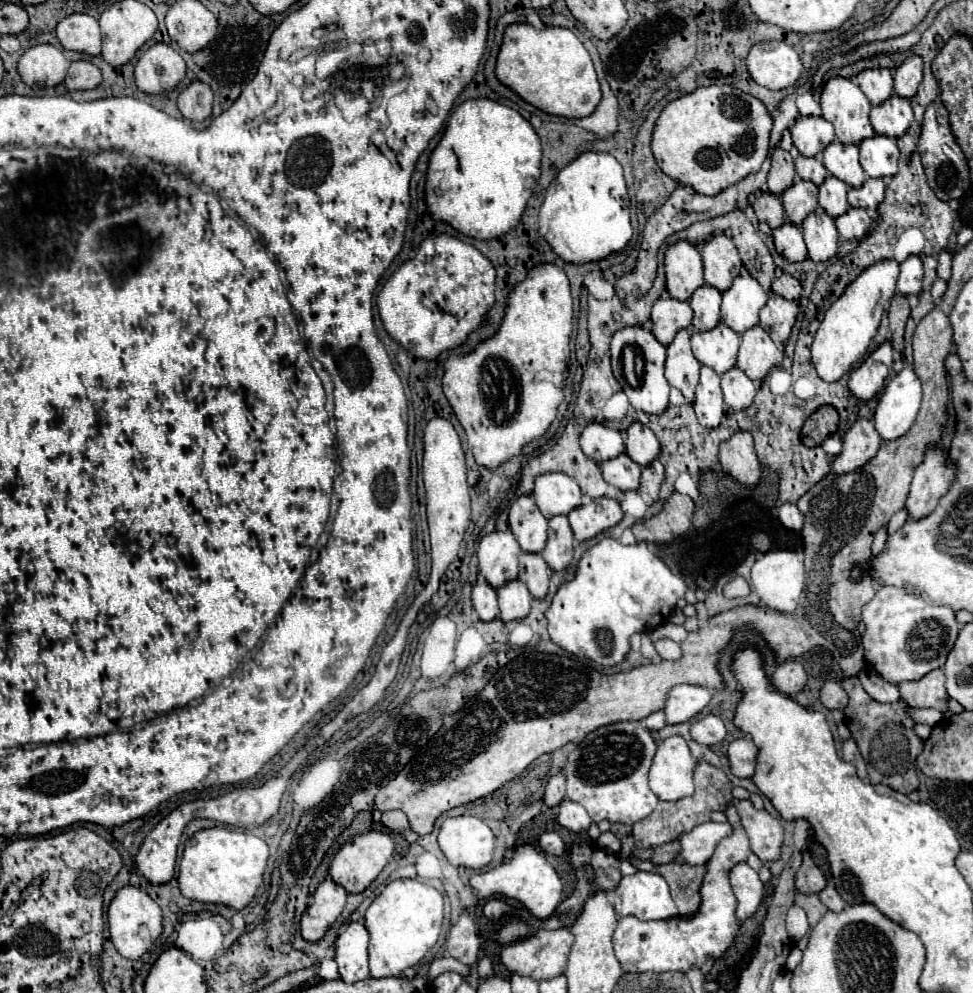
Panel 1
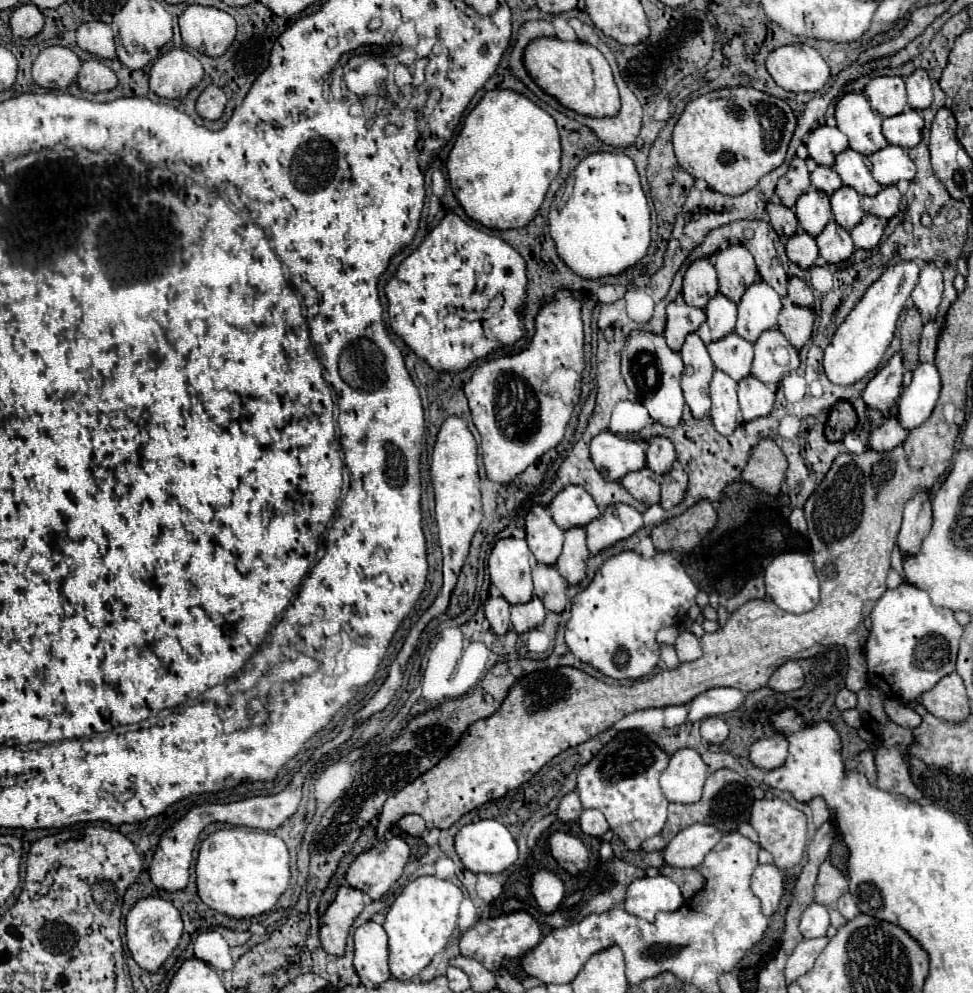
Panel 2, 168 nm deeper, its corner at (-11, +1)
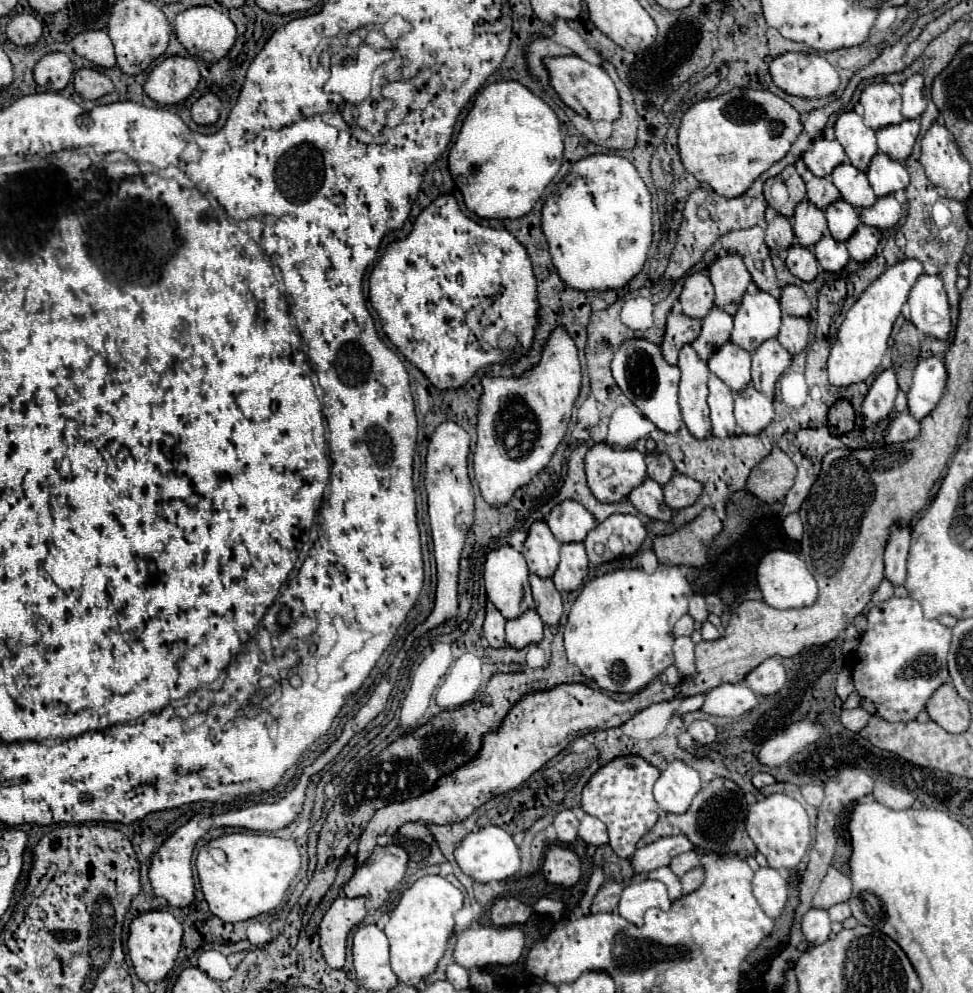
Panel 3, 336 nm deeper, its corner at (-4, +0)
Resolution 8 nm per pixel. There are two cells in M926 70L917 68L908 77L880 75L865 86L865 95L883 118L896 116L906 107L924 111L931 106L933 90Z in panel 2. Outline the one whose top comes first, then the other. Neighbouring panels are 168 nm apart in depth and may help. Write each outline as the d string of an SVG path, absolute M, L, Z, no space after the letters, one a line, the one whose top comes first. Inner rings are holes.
M917 68L904 79L907 92L907 107L920 111L928 109L933 101L933 88L926 70Z
M880 75L871 78L865 86L865 95L883 118L896 116L907 107L905 79L901 76Z

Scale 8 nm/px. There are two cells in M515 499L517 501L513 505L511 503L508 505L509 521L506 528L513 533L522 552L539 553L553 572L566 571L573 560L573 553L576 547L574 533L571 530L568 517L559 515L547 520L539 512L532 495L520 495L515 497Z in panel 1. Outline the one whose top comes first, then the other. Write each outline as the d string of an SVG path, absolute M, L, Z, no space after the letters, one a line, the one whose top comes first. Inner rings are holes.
M532 495L515 497L517 501L509 503L508 525L517 543L525 553L542 553L548 538L548 520L539 512Z
M559 515L548 520L548 538L540 555L553 572L563 572L571 564L576 543L568 517Z

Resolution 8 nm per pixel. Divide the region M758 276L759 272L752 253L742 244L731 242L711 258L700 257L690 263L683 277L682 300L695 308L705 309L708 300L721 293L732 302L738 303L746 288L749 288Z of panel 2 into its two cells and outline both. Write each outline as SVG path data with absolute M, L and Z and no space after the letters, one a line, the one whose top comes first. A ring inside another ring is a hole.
M731 242L725 249L713 254L710 259L717 272L719 293L732 300L732 302L738 303L742 299L746 288L749 288L750 284L753 284L759 276L754 256L742 244Z
M709 257L693 260L683 277L682 300L695 308L703 308L719 293L717 272Z

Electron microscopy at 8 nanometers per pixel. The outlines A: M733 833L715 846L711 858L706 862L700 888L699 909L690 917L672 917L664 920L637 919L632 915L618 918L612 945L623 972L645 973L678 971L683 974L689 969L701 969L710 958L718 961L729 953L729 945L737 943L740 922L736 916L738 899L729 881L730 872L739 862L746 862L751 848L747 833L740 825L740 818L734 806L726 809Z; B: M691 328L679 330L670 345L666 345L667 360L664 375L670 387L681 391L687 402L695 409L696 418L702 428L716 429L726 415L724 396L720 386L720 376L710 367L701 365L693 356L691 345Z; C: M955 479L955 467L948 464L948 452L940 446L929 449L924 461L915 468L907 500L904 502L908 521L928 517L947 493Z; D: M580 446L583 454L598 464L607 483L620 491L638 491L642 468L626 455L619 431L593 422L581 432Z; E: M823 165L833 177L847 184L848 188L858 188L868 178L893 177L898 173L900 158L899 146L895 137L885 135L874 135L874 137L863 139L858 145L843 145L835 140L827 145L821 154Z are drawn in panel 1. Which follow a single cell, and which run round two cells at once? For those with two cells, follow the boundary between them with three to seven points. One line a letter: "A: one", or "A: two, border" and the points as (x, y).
A: one
B: two, border (702, 365), (699, 368), (699, 379), (694, 391), (692, 404)
C: one
D: two, border (625, 454), (623, 453), (598, 464)
E: two, border (859, 146), (859, 164), (868, 177)

